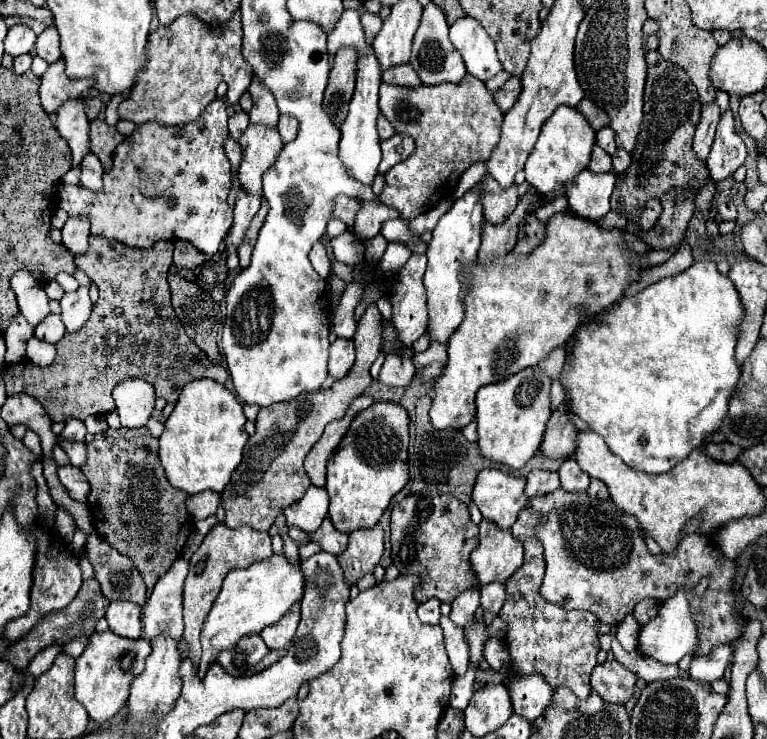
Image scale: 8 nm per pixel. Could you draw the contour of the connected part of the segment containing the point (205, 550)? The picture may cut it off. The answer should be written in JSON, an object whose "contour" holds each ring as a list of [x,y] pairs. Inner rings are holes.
{"contour":[[[217,524],[215,528],[209,530],[209,534],[205,536],[205,540],[201,542],[201,546],[195,550],[195,554],[191,556],[189,564],[189,574],[185,578],[185,586],[183,586],[183,620],[185,620],[185,632],[183,638],[189,646],[189,658],[195,666],[195,672],[199,668],[199,658],[201,658],[201,642],[199,642],[199,634],[203,630],[203,622],[221,590],[223,578],[227,576],[229,570],[233,568],[247,568],[257,560],[265,560],[273,554],[271,550],[271,536],[269,532],[259,532],[253,530],[249,526],[241,526],[241,528],[227,528],[225,524]]]}

